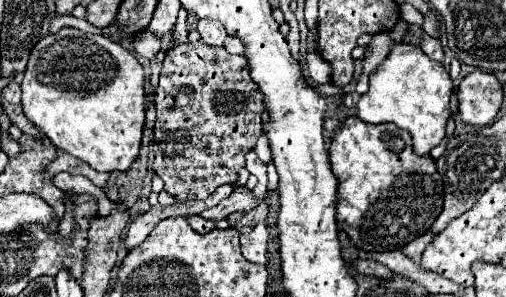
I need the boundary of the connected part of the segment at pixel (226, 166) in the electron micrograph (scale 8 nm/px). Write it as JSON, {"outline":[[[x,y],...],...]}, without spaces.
{"outline":[[[204,42],[174,44],[166,50],[166,58],[156,88],[156,126],[154,126],[154,172],[164,180],[164,190],[176,200],[204,200],[222,184],[234,184],[236,174],[244,168],[244,156],[254,148],[262,134],[264,96],[250,78],[248,58],[230,54],[224,46],[208,46]]]}

